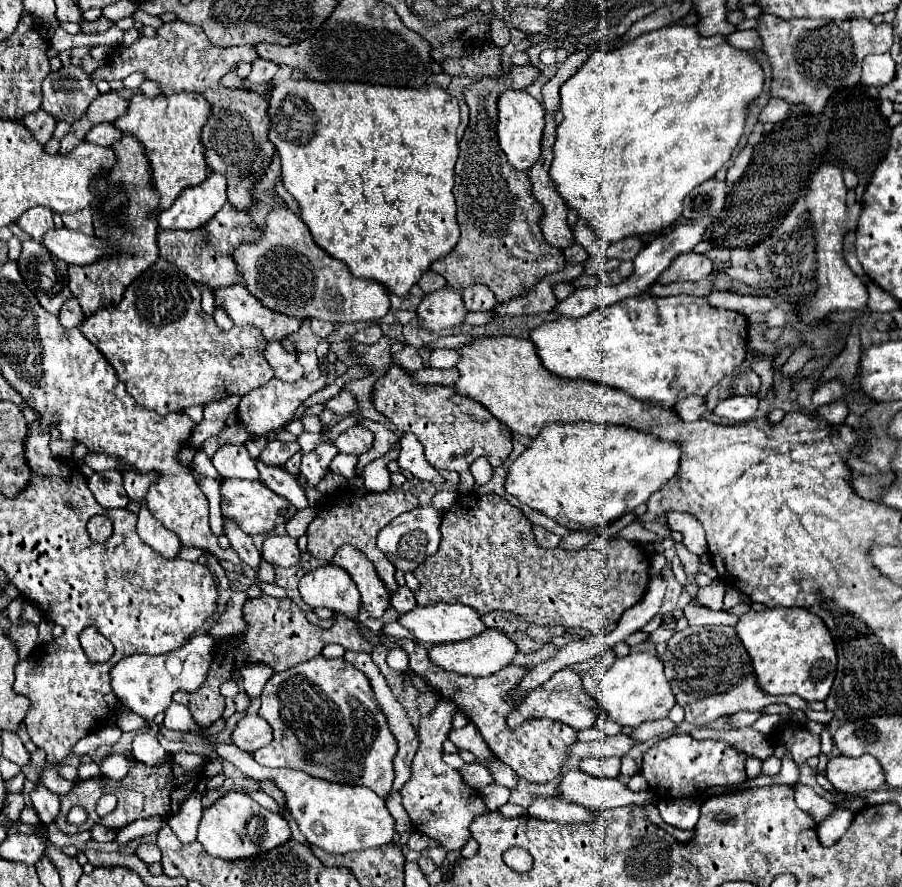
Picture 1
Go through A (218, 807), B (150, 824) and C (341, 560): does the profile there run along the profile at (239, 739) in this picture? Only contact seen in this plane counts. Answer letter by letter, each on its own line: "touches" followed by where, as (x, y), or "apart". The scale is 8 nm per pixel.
A: apart
B: apart
C: apart

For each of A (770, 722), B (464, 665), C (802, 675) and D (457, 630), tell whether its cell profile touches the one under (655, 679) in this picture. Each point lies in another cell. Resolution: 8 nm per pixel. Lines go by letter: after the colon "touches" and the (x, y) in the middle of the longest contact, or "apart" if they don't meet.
A: apart
B: apart
C: apart
D: apart

